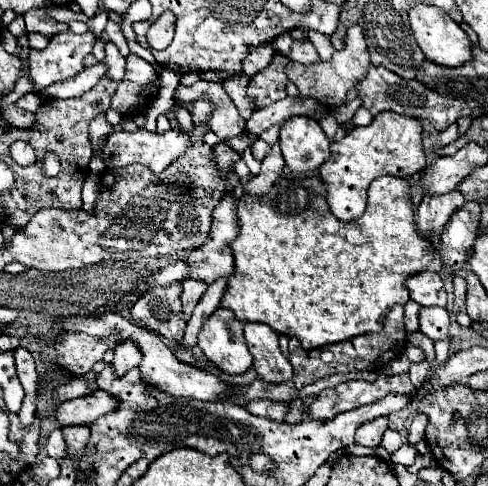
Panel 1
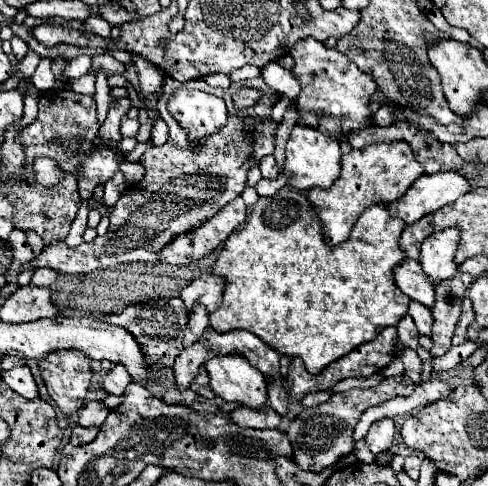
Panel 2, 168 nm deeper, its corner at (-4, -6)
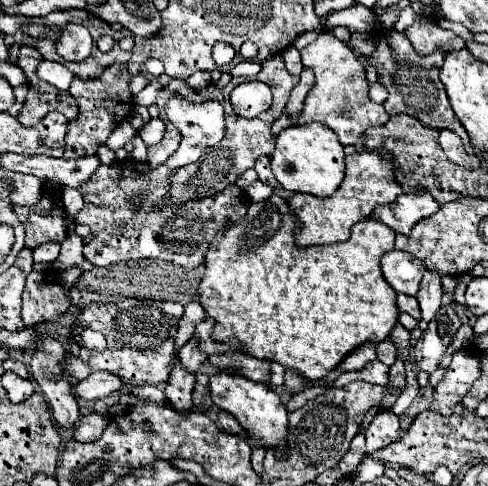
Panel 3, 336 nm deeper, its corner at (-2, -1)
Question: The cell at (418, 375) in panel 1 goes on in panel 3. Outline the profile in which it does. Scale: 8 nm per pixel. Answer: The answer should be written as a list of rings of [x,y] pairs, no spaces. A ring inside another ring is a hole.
[[[397,323],[395,329],[391,331],[391,341],[395,343],[395,347],[397,347],[397,351],[399,351],[399,357],[401,357],[401,359],[407,359],[409,349],[411,349],[411,345],[409,345],[409,331],[403,329],[403,327]]]

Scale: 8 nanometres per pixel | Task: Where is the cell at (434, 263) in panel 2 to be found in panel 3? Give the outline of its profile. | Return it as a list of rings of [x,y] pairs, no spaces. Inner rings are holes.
[[[427,271],[423,275],[421,287],[417,291],[417,301],[419,301],[419,307],[421,307],[421,319],[419,319],[421,331],[427,329],[429,321],[433,321],[437,311],[441,309],[441,297],[443,297],[441,275],[435,273],[435,271]]]

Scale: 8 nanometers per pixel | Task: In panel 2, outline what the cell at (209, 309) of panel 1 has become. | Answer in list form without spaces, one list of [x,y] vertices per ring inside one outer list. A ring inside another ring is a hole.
[[[203,338],[197,340],[195,344],[187,346],[187,348],[177,356],[173,370],[175,370],[175,382],[177,382],[177,388],[179,388],[179,390],[189,388],[191,380],[195,378],[199,366],[207,360],[207,356],[209,356],[209,348],[207,348],[207,344],[205,344]]]

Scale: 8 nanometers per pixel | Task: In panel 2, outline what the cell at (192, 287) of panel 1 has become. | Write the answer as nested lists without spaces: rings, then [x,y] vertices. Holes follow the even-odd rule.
[[[195,306],[195,312],[189,314],[189,324],[187,324],[187,330],[183,336],[185,346],[191,346],[193,342],[197,342],[201,338],[201,334],[205,332],[205,328],[209,324],[207,318],[209,318],[209,312],[203,306]]]

